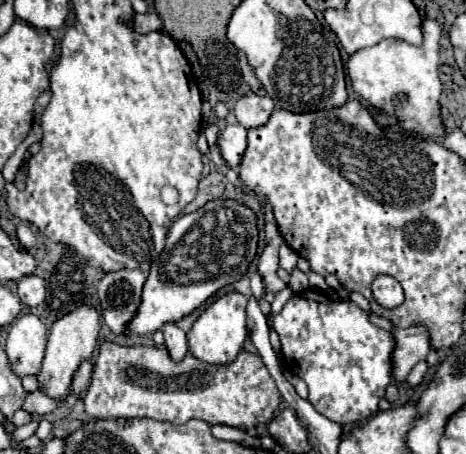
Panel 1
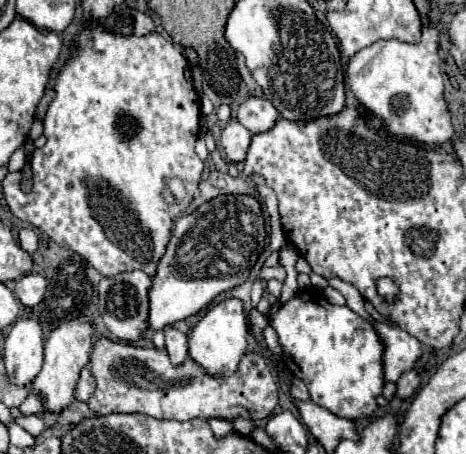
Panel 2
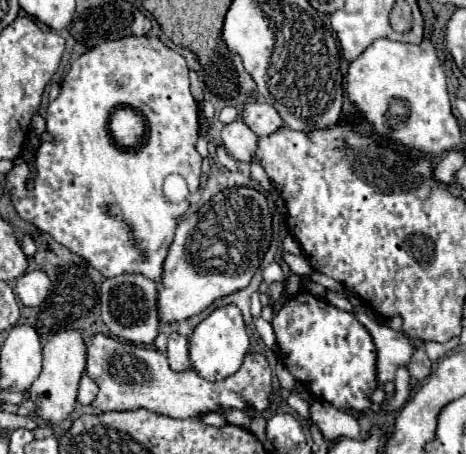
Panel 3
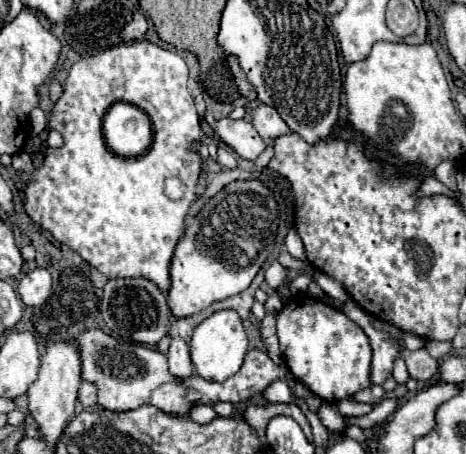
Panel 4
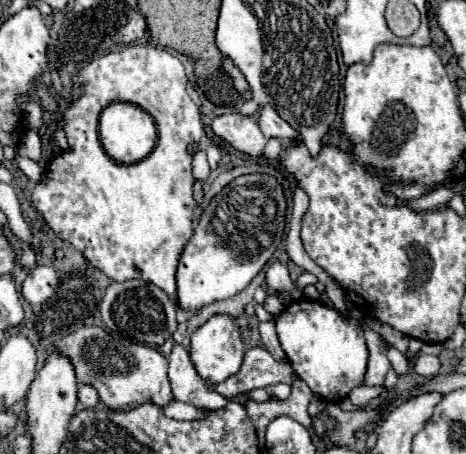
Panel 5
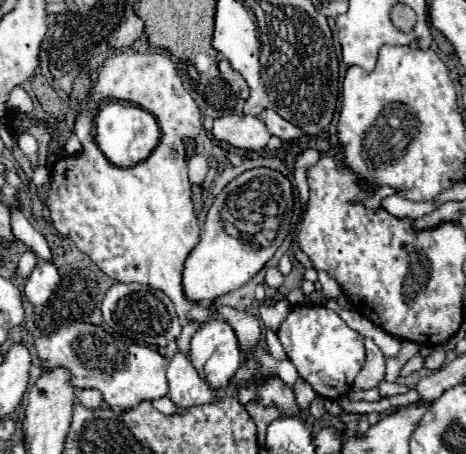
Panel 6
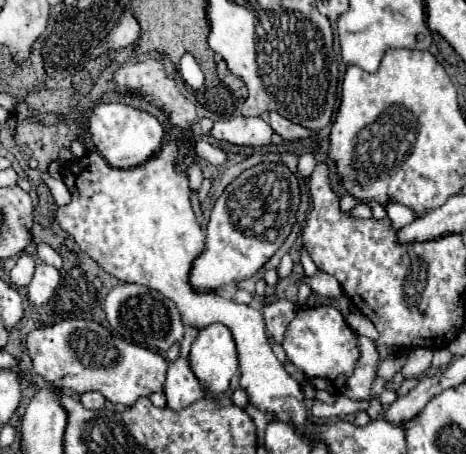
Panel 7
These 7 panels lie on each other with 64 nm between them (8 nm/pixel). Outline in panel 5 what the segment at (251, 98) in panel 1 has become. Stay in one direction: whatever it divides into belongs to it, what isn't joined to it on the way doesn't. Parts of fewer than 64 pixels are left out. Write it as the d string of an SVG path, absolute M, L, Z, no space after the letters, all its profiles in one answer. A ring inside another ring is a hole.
M272 106L260 108L258 124L260 124L264 136L268 136L268 138L280 138L280 140L288 138L288 140L292 140L292 138L298 136L298 132L286 120L282 120Z

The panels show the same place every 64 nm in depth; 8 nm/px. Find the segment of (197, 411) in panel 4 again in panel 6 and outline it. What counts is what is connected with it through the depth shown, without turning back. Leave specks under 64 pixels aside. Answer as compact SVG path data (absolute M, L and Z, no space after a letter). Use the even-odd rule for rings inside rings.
M162 396L162 398L156 398L152 400L152 406L158 410L158 412L164 412L164 414L174 414L174 412L184 412L184 408L178 408L172 404L172 400L168 400L168 396Z

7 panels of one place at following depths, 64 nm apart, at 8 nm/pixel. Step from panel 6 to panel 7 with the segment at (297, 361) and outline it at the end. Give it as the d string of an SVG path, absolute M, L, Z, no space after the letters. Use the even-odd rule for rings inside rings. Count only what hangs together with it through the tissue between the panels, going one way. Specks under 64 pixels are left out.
M334 306L300 308L288 326L282 346L286 350L286 360L300 368L312 380L316 390L326 390L330 394L342 392L344 380L352 374L352 368L360 358L356 334L348 328L342 314Z

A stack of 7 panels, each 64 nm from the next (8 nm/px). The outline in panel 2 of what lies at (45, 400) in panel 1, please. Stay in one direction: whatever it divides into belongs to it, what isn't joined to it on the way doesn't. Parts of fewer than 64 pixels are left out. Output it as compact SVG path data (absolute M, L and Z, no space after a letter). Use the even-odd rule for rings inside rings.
M28 394L28 398L20 404L20 412L22 414L42 414L44 412L44 404L36 394Z

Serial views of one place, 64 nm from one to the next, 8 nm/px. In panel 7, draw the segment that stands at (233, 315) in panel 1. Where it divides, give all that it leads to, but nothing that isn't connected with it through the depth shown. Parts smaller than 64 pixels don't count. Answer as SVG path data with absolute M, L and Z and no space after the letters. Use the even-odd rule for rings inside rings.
M210 324L200 330L188 362L204 390L210 394L226 392L238 374L238 354L230 330L224 324Z

